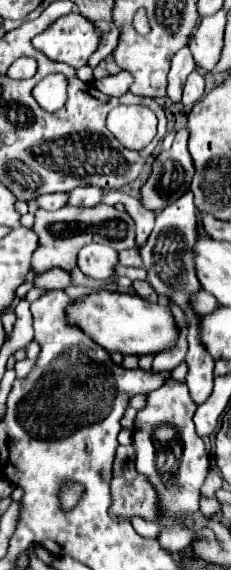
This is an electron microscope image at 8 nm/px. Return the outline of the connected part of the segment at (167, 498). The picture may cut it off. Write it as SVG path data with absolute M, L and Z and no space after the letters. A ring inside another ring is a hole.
M169 379L159 389L147 393L147 405L135 417L135 427L133 427L135 465L139 473L151 479L151 483L159 493L159 503L161 509L165 511L165 519L161 525L165 529L173 529L181 513L199 511L199 487L203 485L209 469L209 455L203 439L195 435L195 427L193 427L195 411L197 411L197 403L191 399L187 383ZM163 423L175 429L175 437L169 441L161 441L155 437L155 429Z

